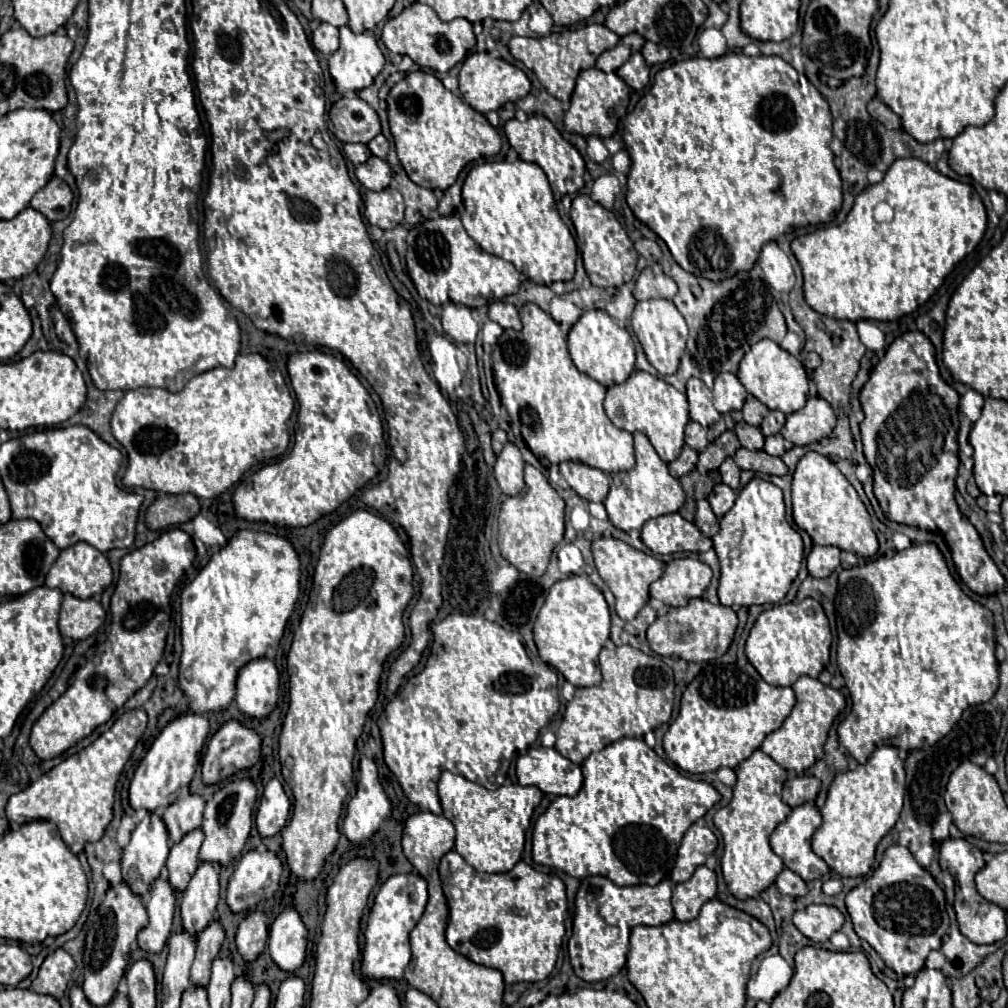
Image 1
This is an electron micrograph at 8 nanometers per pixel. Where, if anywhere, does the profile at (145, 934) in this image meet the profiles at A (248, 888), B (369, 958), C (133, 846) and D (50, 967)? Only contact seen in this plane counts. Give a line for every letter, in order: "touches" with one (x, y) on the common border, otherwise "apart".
A: apart
B: apart
C: touches (153, 882)
D: apart

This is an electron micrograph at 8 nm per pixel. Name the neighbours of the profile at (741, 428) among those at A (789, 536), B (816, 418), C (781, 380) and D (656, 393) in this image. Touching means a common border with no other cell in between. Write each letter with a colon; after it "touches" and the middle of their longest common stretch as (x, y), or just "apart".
A: apart
B: apart
C: apart
D: apart

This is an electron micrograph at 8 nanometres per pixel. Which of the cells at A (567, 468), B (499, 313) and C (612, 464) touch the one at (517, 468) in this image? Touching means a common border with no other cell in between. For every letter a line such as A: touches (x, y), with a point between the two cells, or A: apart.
A: apart
B: apart
C: touches (518, 449)

